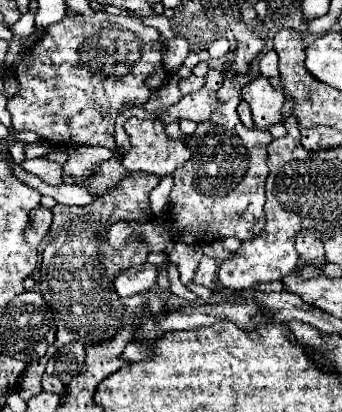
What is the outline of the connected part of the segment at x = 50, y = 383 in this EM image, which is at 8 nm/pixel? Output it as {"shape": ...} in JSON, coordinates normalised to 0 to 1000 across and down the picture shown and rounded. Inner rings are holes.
{"shape":[[[135,908],[123,917],[123,942],[129,942],[129,951],[164,951],[164,956],[175,956],[187,947],[187,932],[164,913],[140,913]]]}

